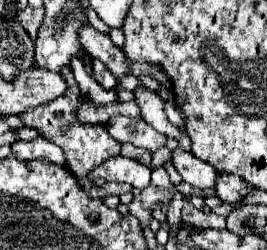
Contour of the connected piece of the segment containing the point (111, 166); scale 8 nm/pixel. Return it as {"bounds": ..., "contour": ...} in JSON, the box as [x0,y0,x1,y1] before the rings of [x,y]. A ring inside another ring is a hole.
{"bounds":[88,157,150,189],"contour":[[[112,157],[98,169],[94,169],[88,179],[102,177],[106,181],[124,181],[130,183],[134,189],[144,189],[150,183],[150,169],[138,161],[126,157]]]}

